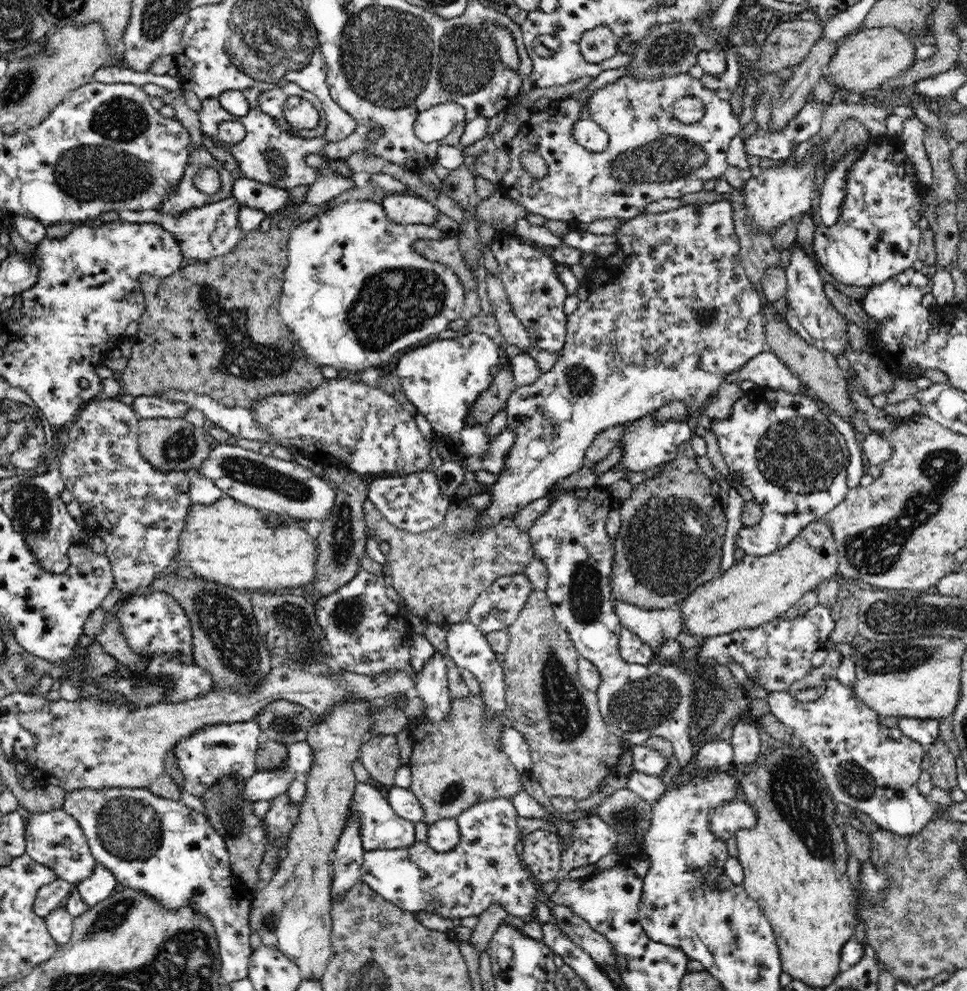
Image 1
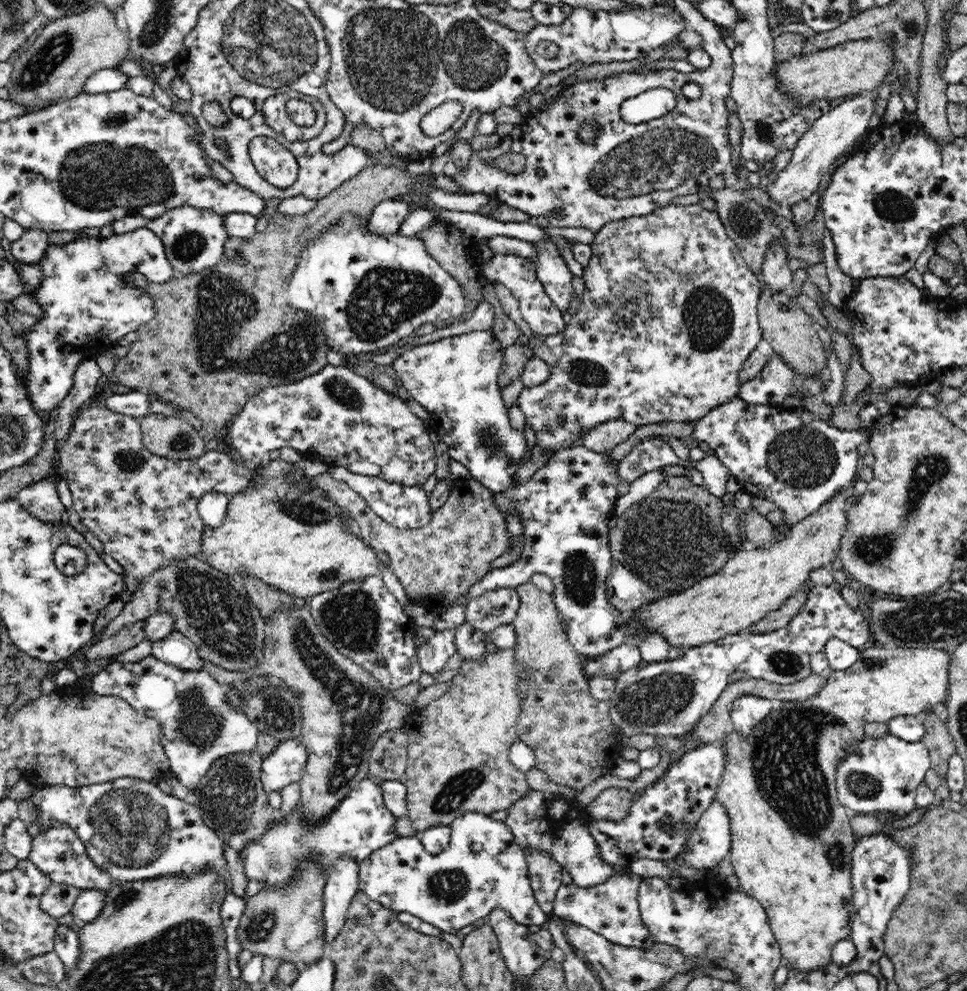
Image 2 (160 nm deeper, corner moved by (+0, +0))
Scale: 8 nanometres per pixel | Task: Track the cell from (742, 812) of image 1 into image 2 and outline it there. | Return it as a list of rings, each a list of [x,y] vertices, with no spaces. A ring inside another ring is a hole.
[[[715,799],[700,817],[687,838],[676,862],[710,871],[718,866],[731,849],[731,831],[727,810]]]

